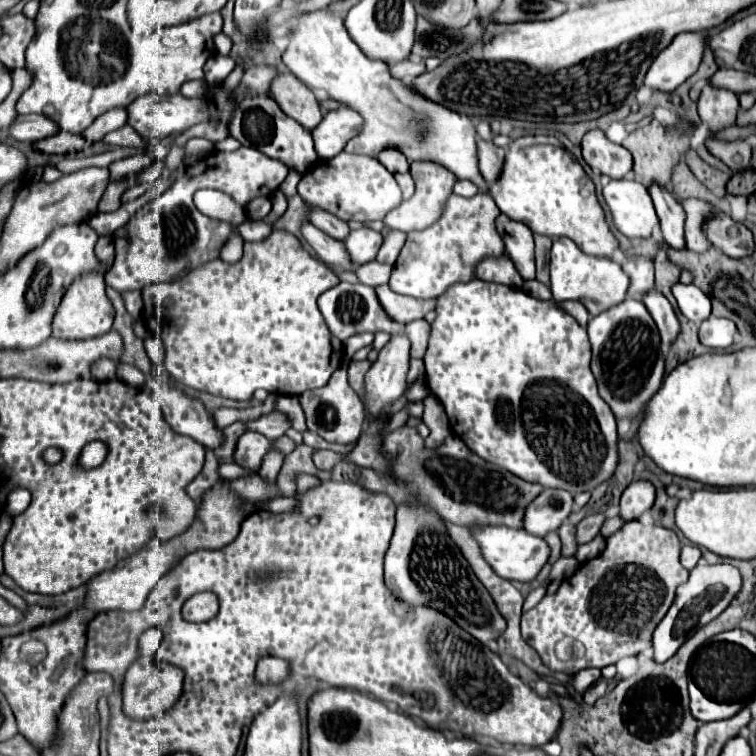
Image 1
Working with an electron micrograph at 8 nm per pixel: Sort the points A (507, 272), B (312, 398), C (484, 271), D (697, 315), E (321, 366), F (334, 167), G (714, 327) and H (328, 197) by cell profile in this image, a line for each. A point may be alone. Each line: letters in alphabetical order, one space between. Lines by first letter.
A C
B
D
E
F H
G

